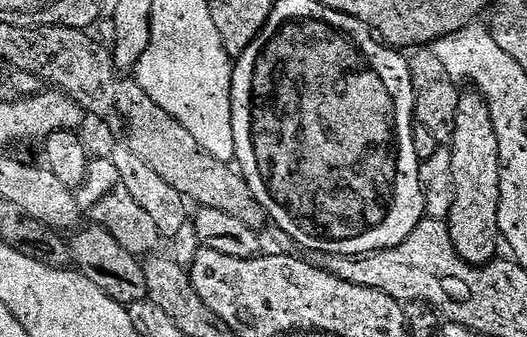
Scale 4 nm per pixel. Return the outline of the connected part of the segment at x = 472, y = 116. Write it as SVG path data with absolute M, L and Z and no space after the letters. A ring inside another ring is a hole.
M475 91L465 92L458 103L455 116L454 137L450 146L452 153L452 206L447 217L450 239L454 251L471 266L489 265L497 260L496 248L501 248L502 238L498 227L498 203L500 202L500 156L498 135L494 131L494 119L487 101Z

